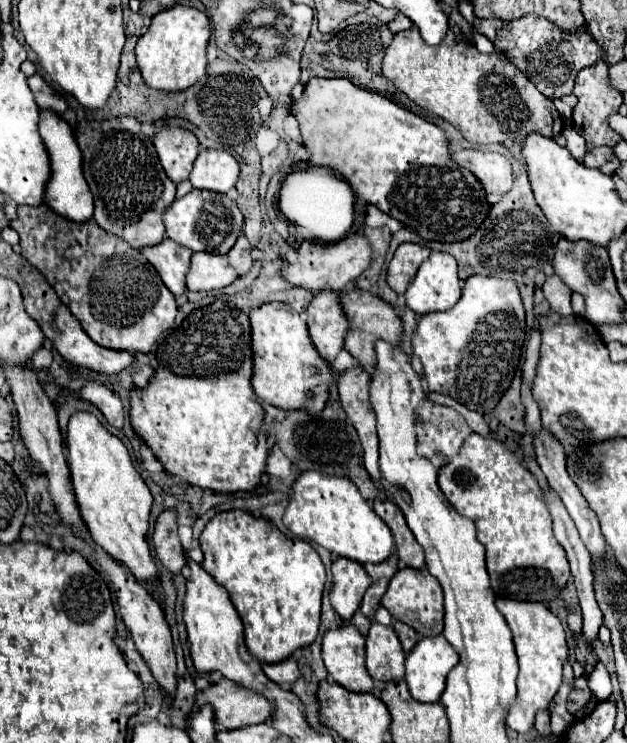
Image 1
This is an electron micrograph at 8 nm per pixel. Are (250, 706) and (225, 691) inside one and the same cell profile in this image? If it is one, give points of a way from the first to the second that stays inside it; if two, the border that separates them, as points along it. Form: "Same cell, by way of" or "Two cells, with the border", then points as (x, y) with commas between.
Same cell, by way of (237, 704)

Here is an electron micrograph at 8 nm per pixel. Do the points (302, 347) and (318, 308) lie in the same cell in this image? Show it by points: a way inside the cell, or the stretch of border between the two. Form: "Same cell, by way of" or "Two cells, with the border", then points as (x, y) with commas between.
Two cells, with the border (305, 315), (308, 334), (313, 347), (319, 353), (320, 358), (330, 363), (333, 370)

